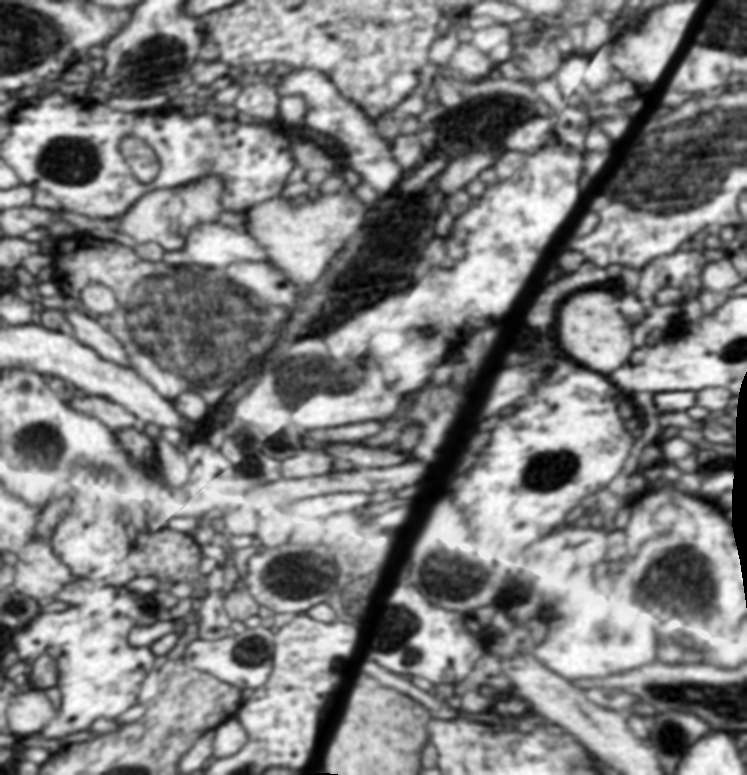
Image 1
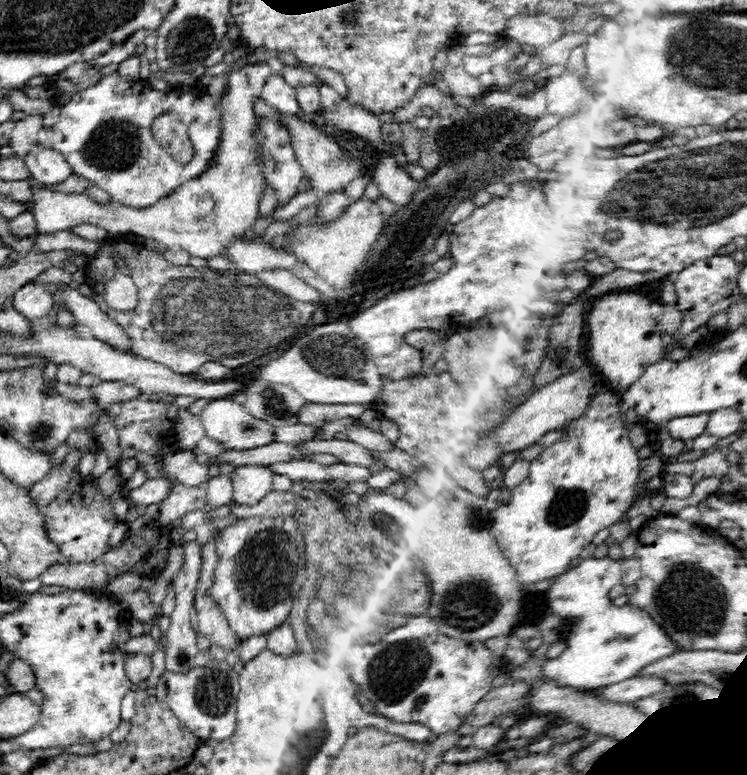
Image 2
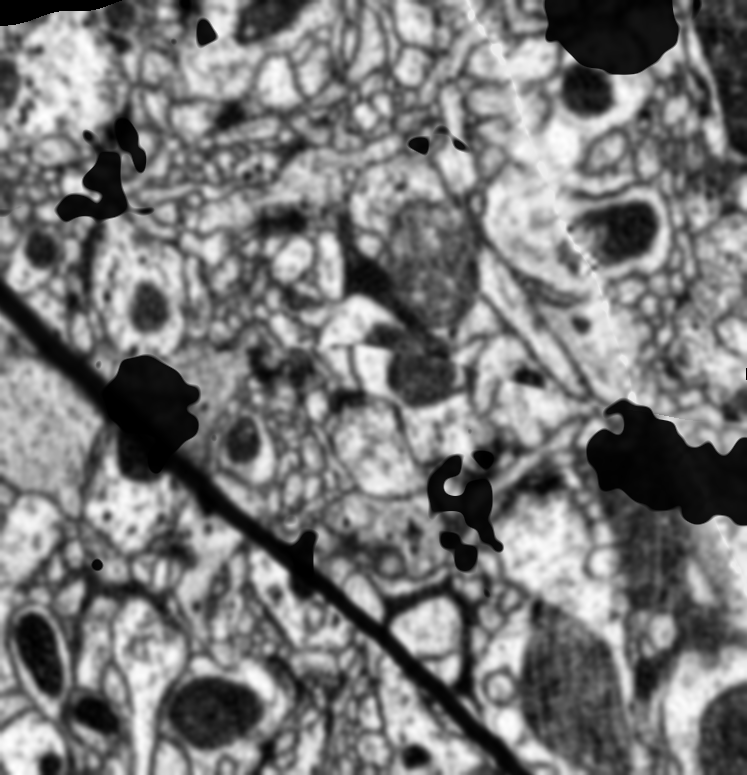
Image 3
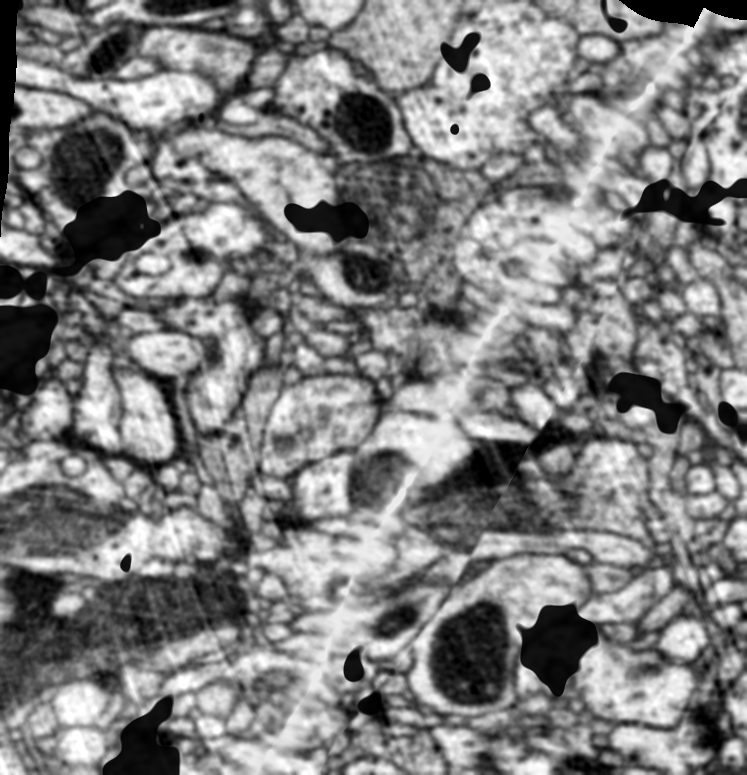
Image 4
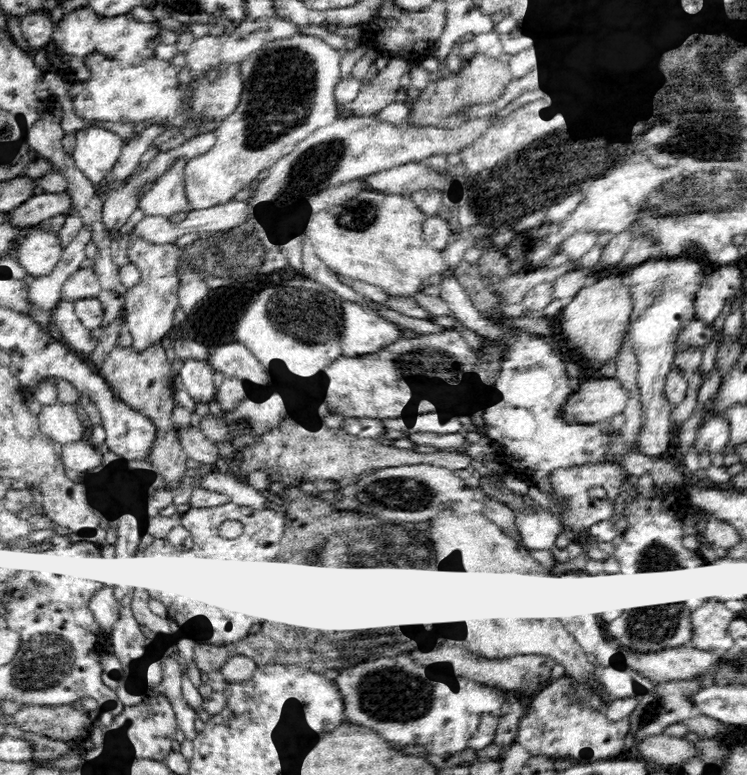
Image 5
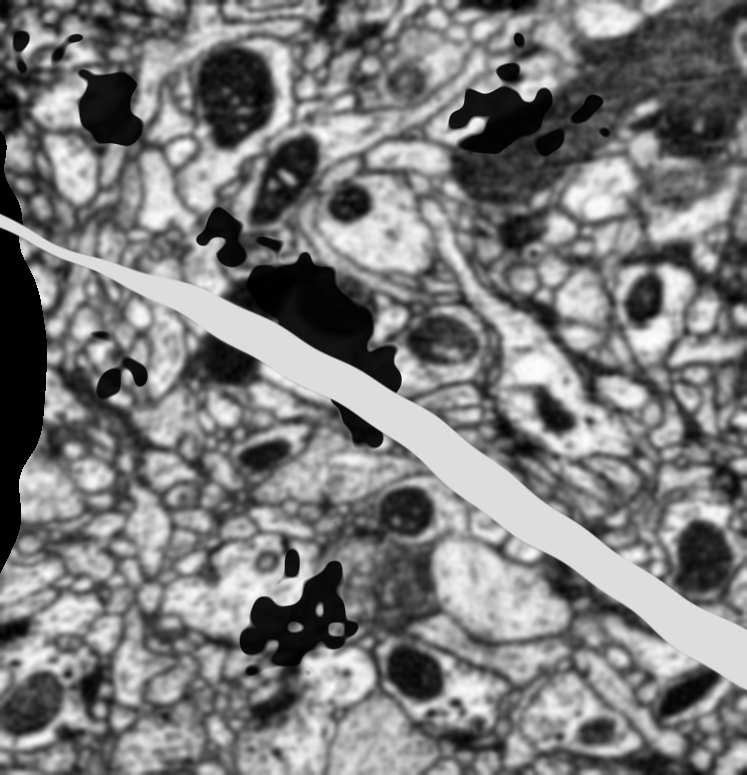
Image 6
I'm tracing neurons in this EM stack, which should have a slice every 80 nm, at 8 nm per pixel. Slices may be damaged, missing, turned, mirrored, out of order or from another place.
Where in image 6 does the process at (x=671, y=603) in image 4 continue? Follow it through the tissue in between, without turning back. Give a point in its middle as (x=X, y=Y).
(x=207, y=27)

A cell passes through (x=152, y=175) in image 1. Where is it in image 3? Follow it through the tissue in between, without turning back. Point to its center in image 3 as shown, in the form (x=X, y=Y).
(x=608, y=151)

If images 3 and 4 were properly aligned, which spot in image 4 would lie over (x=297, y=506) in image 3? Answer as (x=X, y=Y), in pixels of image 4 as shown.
(x=294, y=308)

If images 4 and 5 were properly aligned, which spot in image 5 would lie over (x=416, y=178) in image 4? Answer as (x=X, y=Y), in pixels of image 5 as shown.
(x=321, y=649)

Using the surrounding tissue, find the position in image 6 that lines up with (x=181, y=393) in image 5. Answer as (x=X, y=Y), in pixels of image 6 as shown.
(x=209, y=430)

